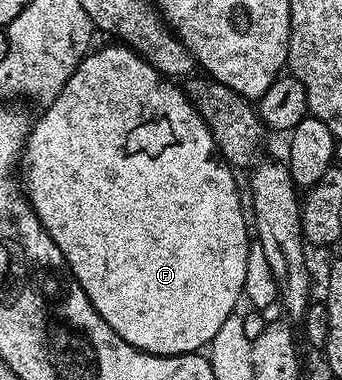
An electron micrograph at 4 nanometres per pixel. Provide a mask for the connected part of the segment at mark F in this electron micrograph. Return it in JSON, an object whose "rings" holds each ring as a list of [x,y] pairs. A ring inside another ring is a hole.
{"rings":[[[114,46],[118,47],[91,50],[78,66],[78,70],[72,73],[72,77],[68,77],[64,89],[60,89],[60,97],[56,97],[56,101],[52,101],[52,105],[39,114],[42,116],[35,121],[34,127],[32,123],[20,156],[20,179],[22,171],[24,194],[52,241],[56,241],[66,264],[70,266],[74,280],[84,289],[88,301],[92,301],[96,313],[104,317],[107,325],[120,338],[149,355],[198,353],[207,345],[213,344],[216,333],[227,326],[225,323],[229,321],[234,306],[238,299],[240,303],[244,295],[244,273],[248,269],[248,253],[252,242],[248,234],[248,215],[247,212],[246,215],[242,212],[244,199],[243,196],[242,199],[238,196],[235,172],[220,158],[212,141],[212,133],[208,133],[208,125],[186,98],[185,90],[152,69],[152,65],[148,65],[142,56],[129,47]]]}

